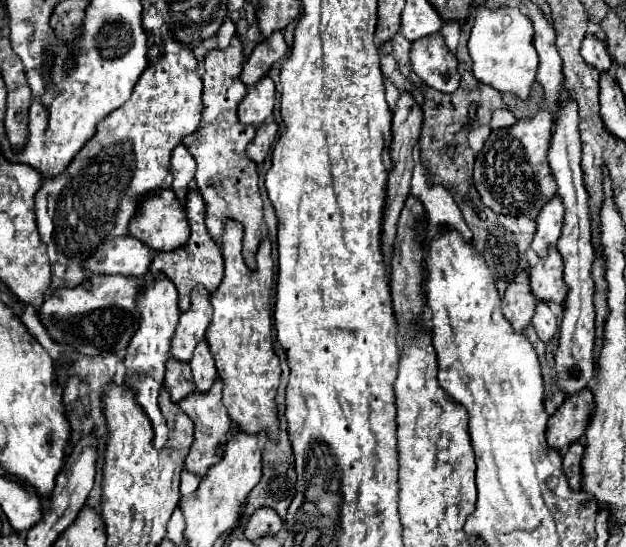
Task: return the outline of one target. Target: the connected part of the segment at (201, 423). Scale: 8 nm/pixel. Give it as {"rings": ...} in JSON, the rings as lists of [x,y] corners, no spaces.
{"rings":[[[215,381],[215,385],[211,387],[209,393],[205,393],[205,395],[191,393],[183,401],[179,401],[179,407],[195,423],[195,441],[191,445],[191,451],[189,451],[187,459],[185,459],[185,469],[189,473],[199,475],[199,477],[205,477],[207,469],[211,465],[215,465],[217,461],[221,461],[221,457],[223,457],[223,449],[221,447],[227,443],[227,433],[231,429],[231,419],[227,417],[227,411],[223,409],[219,393],[221,393],[221,385],[219,385],[219,381]]]}

